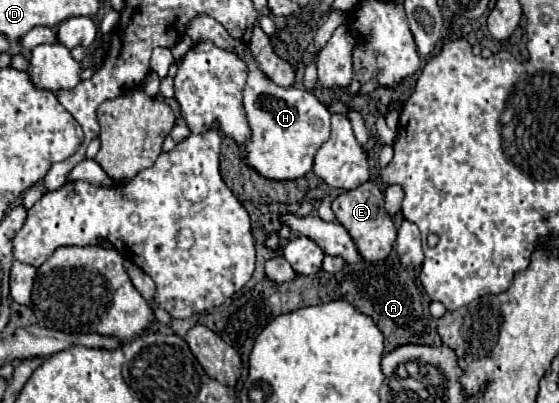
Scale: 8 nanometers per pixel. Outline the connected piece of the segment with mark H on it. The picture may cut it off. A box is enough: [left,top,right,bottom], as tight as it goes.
[186,17,330,179]

